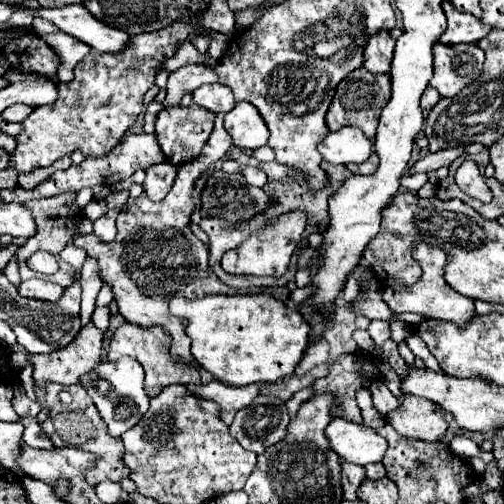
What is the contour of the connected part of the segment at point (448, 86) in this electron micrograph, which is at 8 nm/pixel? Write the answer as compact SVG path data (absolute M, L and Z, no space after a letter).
M434 45L434 77L430 85L442 97L454 97L462 87L476 81L482 71L484 51L478 45Z

